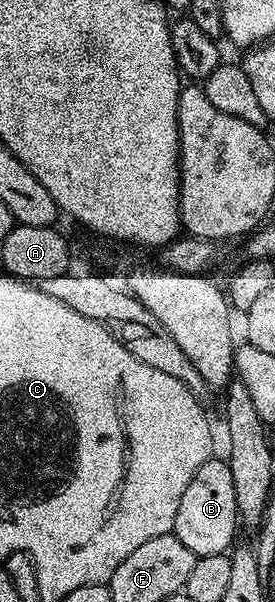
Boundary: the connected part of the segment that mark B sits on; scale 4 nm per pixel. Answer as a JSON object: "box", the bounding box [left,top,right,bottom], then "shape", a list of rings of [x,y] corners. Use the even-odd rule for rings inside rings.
{"box":[172,456,237,558],"shape":[[[213,456],[194,472],[194,480],[186,484],[186,492],[178,500],[178,512],[174,516],[172,533],[194,552],[197,558],[225,553],[237,541],[236,493],[234,492],[234,476],[230,472],[227,461],[223,457]]]}

